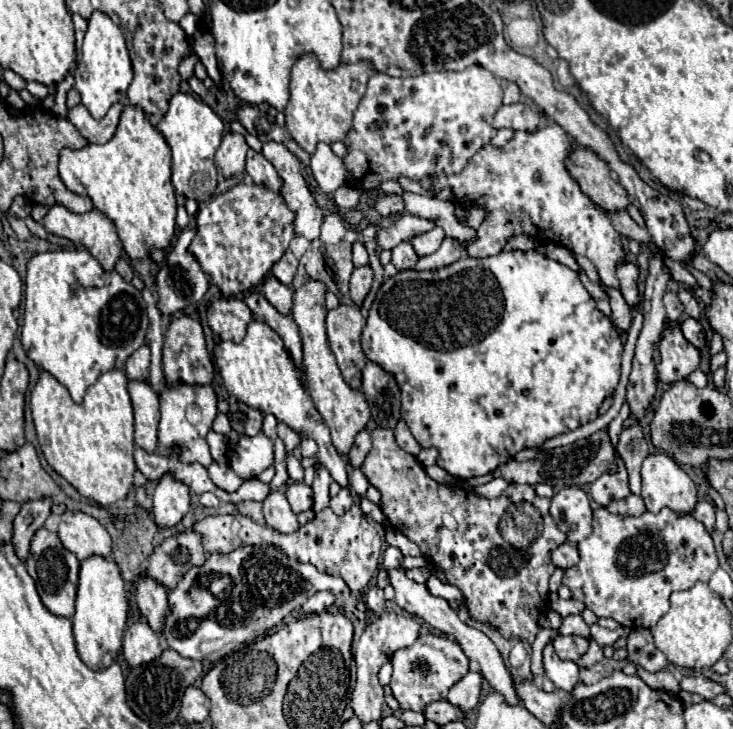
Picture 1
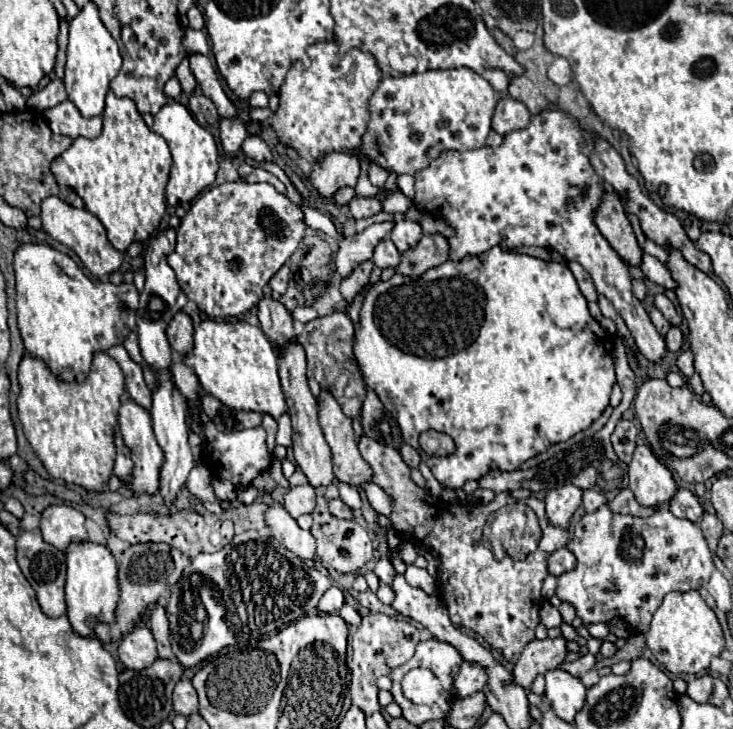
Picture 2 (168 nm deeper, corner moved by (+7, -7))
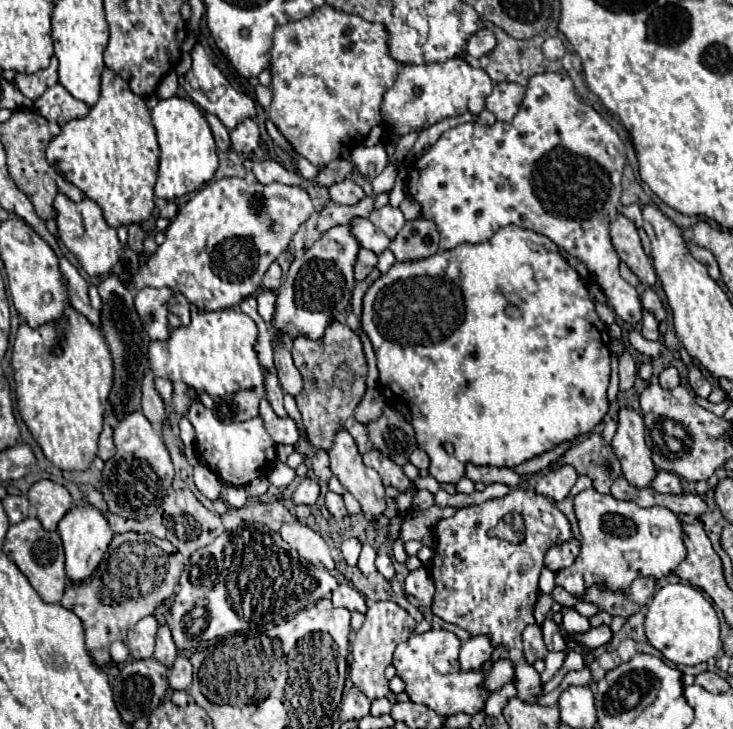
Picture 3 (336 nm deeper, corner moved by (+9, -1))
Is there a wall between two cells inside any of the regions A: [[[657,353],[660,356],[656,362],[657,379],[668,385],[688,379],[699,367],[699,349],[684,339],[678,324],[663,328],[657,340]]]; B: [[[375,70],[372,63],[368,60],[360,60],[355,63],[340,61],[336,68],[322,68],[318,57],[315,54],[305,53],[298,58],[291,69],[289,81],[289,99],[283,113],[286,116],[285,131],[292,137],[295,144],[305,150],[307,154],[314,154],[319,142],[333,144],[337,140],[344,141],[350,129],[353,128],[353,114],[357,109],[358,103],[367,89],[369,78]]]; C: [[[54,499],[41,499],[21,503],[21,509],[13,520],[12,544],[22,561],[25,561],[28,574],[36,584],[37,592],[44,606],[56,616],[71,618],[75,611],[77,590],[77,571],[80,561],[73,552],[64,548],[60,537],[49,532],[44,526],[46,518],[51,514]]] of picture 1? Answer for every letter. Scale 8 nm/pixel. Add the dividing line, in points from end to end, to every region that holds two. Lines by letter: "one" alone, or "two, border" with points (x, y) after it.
A: one
B: one
C: two, border (43, 527), (39, 527), (33, 534), (25, 560)

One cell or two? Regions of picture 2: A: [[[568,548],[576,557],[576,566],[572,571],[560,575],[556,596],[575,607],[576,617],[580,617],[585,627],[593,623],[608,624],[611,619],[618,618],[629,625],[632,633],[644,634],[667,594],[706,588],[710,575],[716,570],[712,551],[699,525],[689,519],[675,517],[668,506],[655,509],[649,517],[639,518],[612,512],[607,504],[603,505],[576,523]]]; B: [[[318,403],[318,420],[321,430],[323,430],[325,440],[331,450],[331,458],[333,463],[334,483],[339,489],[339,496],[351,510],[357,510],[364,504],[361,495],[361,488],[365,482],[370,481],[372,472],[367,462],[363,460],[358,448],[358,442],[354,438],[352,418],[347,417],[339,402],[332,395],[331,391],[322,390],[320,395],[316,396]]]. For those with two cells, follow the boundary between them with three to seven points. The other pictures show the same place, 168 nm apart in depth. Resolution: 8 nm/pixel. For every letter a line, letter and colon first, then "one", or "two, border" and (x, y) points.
A: one
B: two, border (334, 479), (346, 482), (358, 489)

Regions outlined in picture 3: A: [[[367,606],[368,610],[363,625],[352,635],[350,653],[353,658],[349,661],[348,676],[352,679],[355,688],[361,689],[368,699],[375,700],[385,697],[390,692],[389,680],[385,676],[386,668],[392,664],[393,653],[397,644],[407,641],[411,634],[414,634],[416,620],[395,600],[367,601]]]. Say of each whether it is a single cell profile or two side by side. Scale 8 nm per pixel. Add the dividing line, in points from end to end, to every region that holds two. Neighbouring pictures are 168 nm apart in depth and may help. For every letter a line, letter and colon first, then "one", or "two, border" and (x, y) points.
A: one

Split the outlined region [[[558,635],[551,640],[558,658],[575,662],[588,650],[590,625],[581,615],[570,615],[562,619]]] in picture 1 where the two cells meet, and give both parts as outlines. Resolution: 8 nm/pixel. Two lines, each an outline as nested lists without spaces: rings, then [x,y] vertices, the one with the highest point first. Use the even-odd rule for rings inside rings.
[[[570,615],[562,619],[562,624],[557,632],[563,635],[576,635],[589,639],[590,625],[581,615]]]
[[[558,633],[551,640],[554,652],[558,658],[575,662],[588,650],[588,639],[576,635],[563,635]]]

